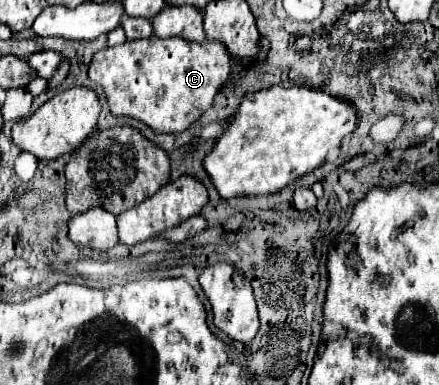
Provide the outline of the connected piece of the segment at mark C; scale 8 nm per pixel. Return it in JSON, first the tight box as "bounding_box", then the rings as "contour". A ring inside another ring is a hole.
{"bounding_box":[87,35,231,133],"contour":[[[151,35],[149,39],[125,41],[115,47],[105,47],[93,55],[87,67],[89,79],[103,87],[111,115],[115,117],[125,115],[143,121],[155,133],[179,133],[185,131],[191,123],[195,123],[201,117],[201,113],[211,107],[213,97],[225,85],[229,73],[231,73],[231,57],[225,43],[209,39],[205,39],[203,43],[191,43],[185,41],[183,37],[159,39],[157,35]]]}

